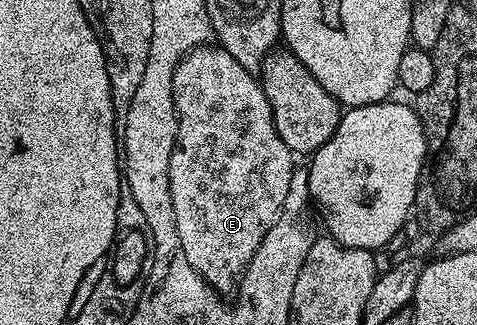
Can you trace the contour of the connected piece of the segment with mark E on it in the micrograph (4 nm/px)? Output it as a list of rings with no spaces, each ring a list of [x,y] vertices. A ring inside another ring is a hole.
[[[219,45],[197,47],[185,54],[175,69],[173,96],[177,110],[177,140],[171,153],[169,184],[179,245],[183,245],[183,253],[187,253],[187,265],[191,265],[204,282],[206,279],[214,292],[233,293],[267,229],[271,229],[284,209],[295,170],[295,155],[283,145],[283,137],[279,137],[275,129],[271,105],[258,76],[243,69],[243,65]]]

